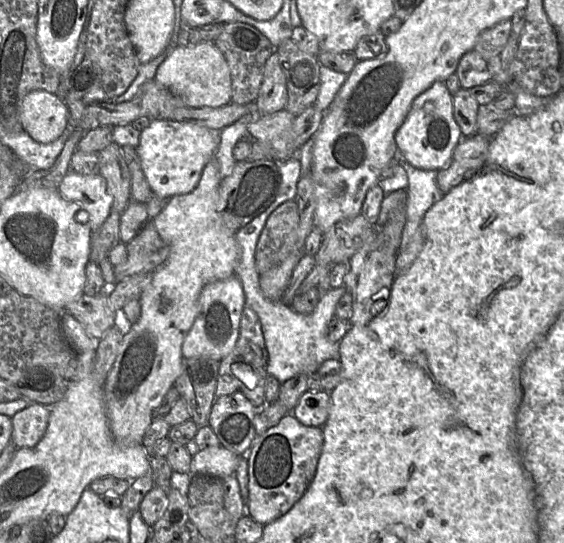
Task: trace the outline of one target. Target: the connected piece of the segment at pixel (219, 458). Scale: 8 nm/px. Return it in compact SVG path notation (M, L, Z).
M224 446L198 451L191 460L190 475L208 475L224 480L235 474L239 456Z

